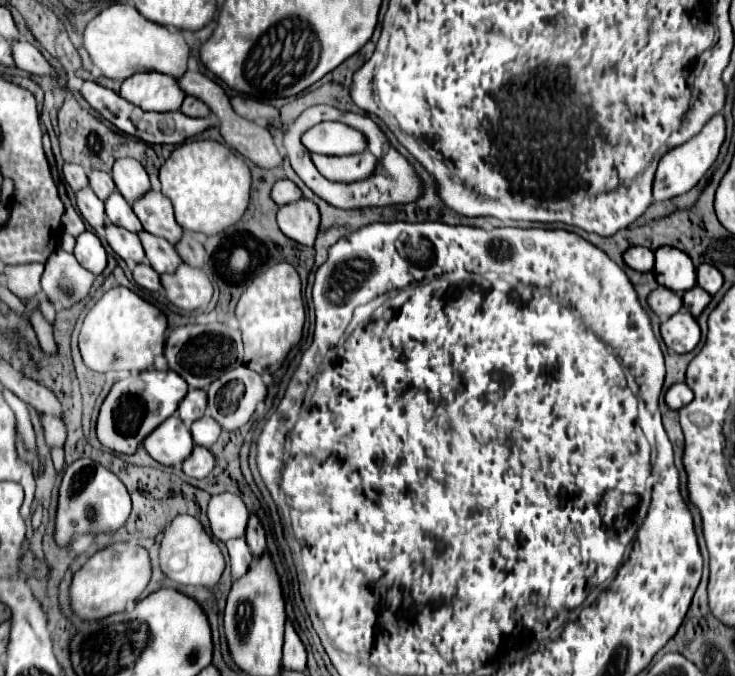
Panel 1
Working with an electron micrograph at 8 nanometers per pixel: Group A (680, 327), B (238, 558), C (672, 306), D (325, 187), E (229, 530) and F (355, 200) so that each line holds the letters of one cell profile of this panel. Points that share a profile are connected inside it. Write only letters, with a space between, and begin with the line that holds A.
A
B
C
D F
E

